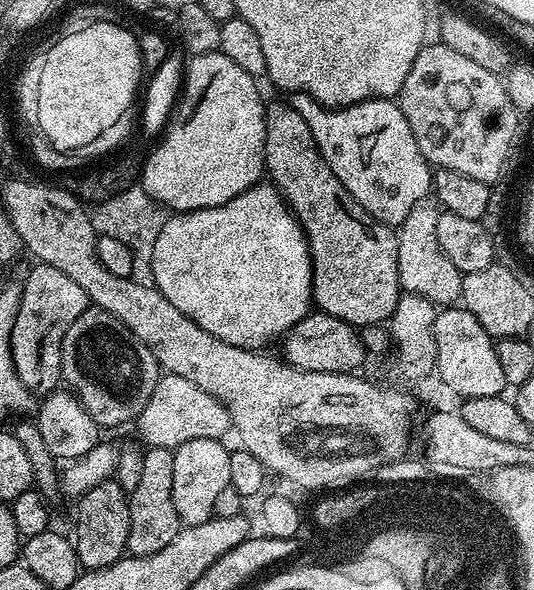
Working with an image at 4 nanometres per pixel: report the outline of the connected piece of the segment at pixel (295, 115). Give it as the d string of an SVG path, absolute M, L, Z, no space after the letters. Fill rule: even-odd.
M288 100L265 105L265 173L281 192L309 242L309 258L313 264L313 305L320 312L354 327L388 322L403 292L399 283L397 234L390 226L363 211L347 187L335 179L311 135L311 127L307 127L307 119L303 119Z

